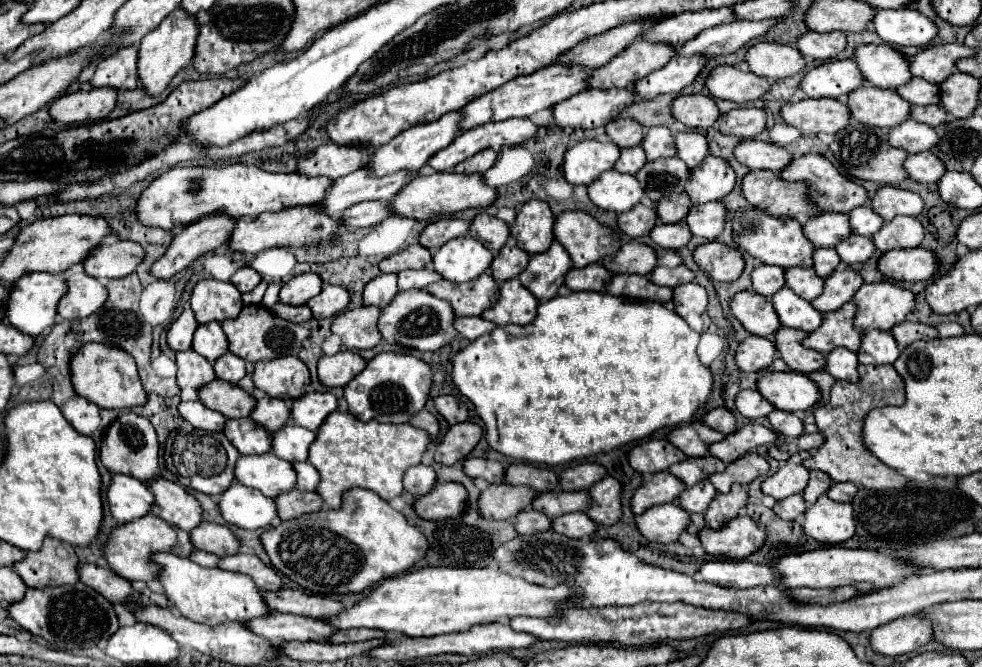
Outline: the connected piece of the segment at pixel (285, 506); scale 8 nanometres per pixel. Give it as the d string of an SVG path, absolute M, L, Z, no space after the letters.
M291 490L287 494L281 494L279 498L275 498L275 502L277 502L277 510L279 510L281 520L293 520L303 514L319 512L325 506L323 498L317 492L301 490Z

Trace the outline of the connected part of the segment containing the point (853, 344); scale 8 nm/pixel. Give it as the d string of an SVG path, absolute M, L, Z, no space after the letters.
M847 302L847 306L843 306L831 314L825 314L823 326L819 326L819 330L811 332L809 338L803 340L803 346L815 348L817 352L821 352L825 356L839 346L845 346L845 348L857 352L861 346L863 330L855 328L853 318L855 318L855 302Z

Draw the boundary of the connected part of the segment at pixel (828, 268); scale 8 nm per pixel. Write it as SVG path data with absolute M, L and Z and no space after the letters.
M817 248L813 254L813 268L821 278L827 278L831 272L835 272L835 268L841 264L839 254L835 252L835 248Z

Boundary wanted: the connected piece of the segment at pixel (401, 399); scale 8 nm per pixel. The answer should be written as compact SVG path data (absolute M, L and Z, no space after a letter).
M381 352L373 360L369 360L365 370L345 386L345 400L349 404L349 412L363 422L409 422L419 410L423 410L429 398L433 384L431 376L431 366L417 356Z

